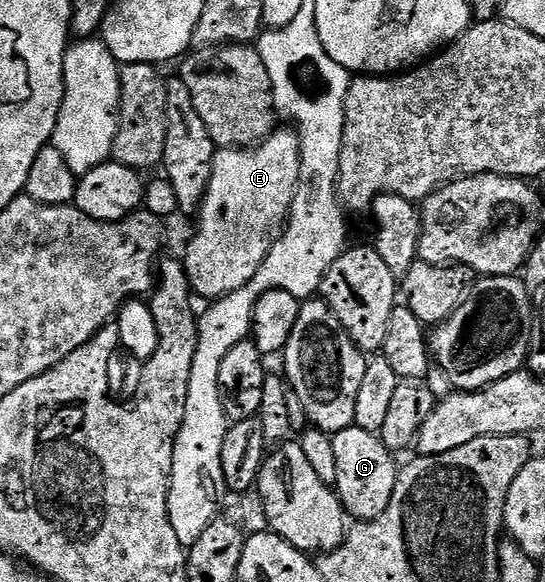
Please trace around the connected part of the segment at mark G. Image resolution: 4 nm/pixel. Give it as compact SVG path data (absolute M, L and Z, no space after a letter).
M356 426L332 433L332 437L335 446L335 491L346 513L357 522L379 518L395 494L399 464L393 461L396 460L394 453L381 441L378 433Z

